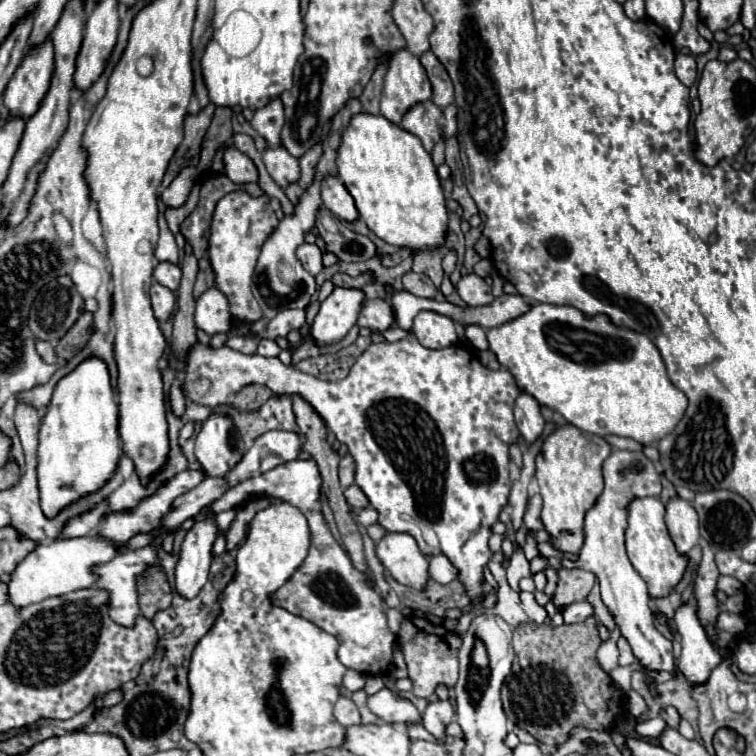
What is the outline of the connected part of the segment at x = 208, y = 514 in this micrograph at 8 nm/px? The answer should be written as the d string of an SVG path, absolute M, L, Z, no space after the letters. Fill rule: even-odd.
M205 506L195 518L191 530L187 530L179 560L175 566L175 584L177 592L183 598L195 598L195 594L203 588L209 576L209 564L213 558L213 542L219 534L215 524L215 514L209 506Z

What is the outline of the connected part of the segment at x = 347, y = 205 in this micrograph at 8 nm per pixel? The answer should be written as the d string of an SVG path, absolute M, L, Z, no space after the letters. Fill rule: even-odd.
M337 176L335 178L327 178L327 182L323 182L323 204L339 220L355 222L359 218L359 212L355 208L353 196L347 192L347 188L343 186L343 182Z

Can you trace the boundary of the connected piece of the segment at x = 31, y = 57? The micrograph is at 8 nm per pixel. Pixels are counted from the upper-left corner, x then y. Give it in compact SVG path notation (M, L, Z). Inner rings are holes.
M51 40L31 48L25 54L23 62L19 64L3 94L3 104L9 110L11 118L27 120L39 110L39 104L49 90L53 70L55 64Z

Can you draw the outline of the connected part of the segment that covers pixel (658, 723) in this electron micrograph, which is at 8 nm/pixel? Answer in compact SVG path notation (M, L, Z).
M651 718L647 722L641 722L637 724L635 732L641 736L641 738L657 738L665 728L665 722L661 718Z

